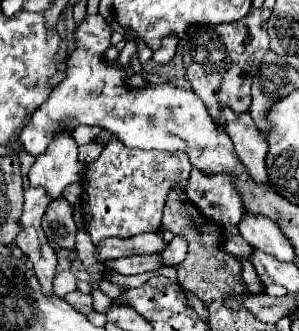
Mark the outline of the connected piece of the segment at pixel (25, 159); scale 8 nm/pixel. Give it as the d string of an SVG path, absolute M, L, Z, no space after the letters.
M22 150L19 153L19 159L20 159L20 167L21 167L21 174L23 178L23 187L29 187L30 183L28 180L28 172L35 162L35 157L28 154L26 151Z

